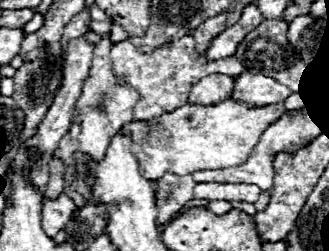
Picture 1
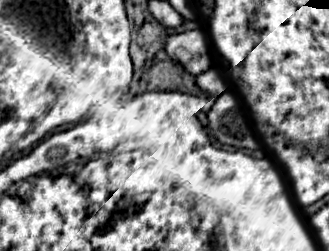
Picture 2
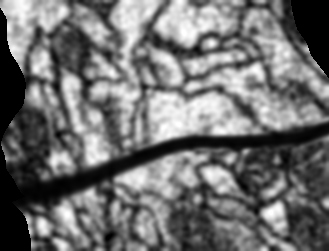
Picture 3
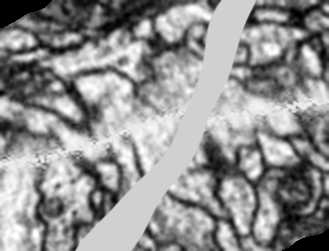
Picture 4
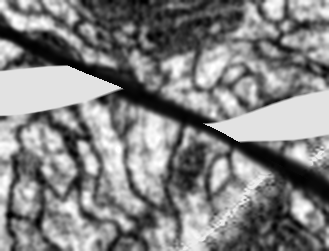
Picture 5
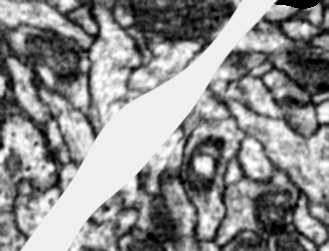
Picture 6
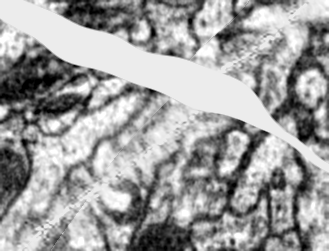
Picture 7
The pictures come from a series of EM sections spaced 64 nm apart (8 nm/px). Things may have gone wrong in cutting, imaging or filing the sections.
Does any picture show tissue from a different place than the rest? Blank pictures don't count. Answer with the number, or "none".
2

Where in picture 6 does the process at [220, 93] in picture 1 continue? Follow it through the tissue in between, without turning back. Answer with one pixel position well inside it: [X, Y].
[234, 171]

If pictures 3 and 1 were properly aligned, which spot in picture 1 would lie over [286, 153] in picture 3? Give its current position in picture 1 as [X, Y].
[285, 61]

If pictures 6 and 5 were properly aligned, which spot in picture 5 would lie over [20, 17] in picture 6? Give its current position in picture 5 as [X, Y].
[28, 25]

